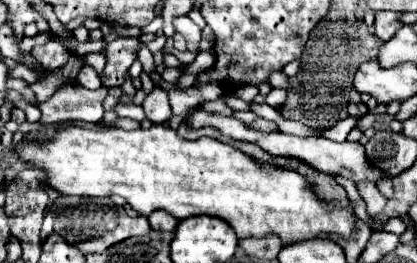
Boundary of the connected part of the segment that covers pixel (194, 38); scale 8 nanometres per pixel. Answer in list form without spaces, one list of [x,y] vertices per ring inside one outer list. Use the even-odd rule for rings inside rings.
[[[186,16],[174,18],[174,30],[186,38],[190,52],[200,48],[200,28],[190,18],[186,18]]]

